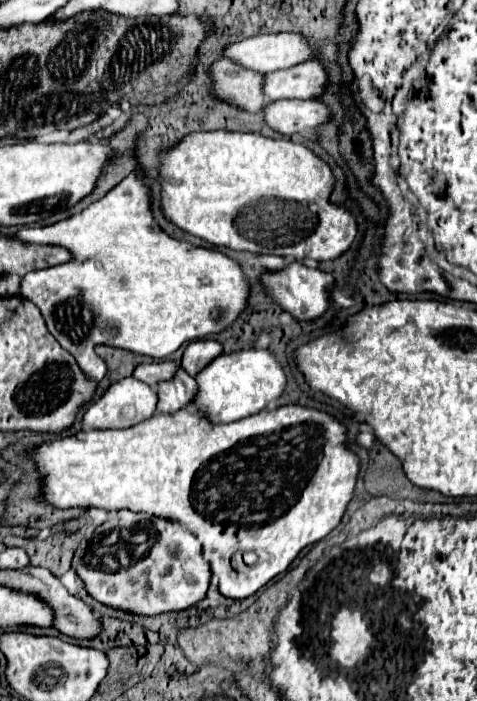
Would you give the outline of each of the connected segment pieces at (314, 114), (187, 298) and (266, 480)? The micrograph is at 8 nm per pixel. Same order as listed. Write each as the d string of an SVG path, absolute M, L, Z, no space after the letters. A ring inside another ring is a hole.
M276 100L266 106L264 116L272 130L292 136L330 122L330 108L320 100Z
M136 168L102 200L90 204L86 210L56 224L24 228L14 234L24 242L48 242L70 250L70 262L30 272L22 280L22 298L34 302L42 310L52 336L76 358L86 378L97 383L108 372L106 362L95 351L98 345L116 346L162 360L174 354L184 342L230 328L248 306L250 284L242 266L220 250L208 250L190 242L174 240L162 232L152 216L148 190L150 188L142 178L142 168Z
M286 404L286 406L272 408L272 410L262 410L254 416L248 416L248 418L242 418L242 420L230 422L230 424L212 424L202 412L188 408L188 410L182 410L176 414L152 416L150 420L144 420L144 422L124 428L124 430L88 430L88 432L72 434L68 438L50 440L50 442L44 442L42 446L30 450L28 454L38 464L38 470L44 476L44 500L48 504L54 504L58 508L74 508L74 506L90 508L92 506L92 508L104 508L108 512L128 508L132 512L148 512L148 514L160 516L160 518L178 520L184 528L190 528L190 532L194 532L198 536L198 540L202 540L206 558L210 560L210 566L212 566L212 574L218 578L220 594L226 598L232 598L232 600L244 600L244 598L252 596L254 592L258 592L262 586L266 586L274 576L286 572L288 566L296 560L296 556L306 546L312 546L314 542L322 540L340 524L340 520L352 500L356 478L360 472L360 458L356 456L354 450L348 448L346 432L348 432L346 424L340 424L332 414L316 410L316 408L306 408L300 404ZM248 550L258 554L258 562L240 572L232 566L232 556L236 552L248 552Z

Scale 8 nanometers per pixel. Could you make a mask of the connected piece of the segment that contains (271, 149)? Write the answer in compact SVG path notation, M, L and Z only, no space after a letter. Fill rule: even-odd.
M194 132L182 144L162 154L162 208L170 222L214 246L244 250L252 254L276 254L288 260L336 260L350 250L358 226L354 214L330 202L336 178L328 162L318 158L304 144L284 138L266 138L246 132ZM310 236L316 238L316 250L310 246Z

